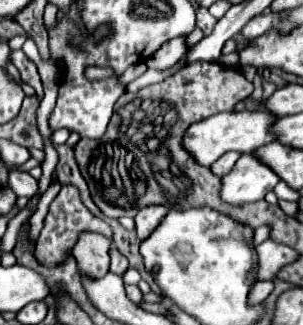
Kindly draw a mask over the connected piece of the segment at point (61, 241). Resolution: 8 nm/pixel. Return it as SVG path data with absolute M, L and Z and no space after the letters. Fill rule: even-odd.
M64 185L62 191L58 193L58 197L52 201L50 211L48 211L48 215L46 215L46 219L44 219L44 229L42 229L42 233L40 233L40 237L38 237L36 241L35 256L39 263L48 265L48 267L58 265L58 263L64 259L66 251L70 251L70 249L74 247L78 233L82 233L82 231L86 231L86 229L88 229L88 231L96 231L96 233L102 233L102 235L106 235L108 239L112 237L110 227L108 227L102 219L94 217L94 215L82 205L80 195L78 195L78 189L76 189L74 185Z

